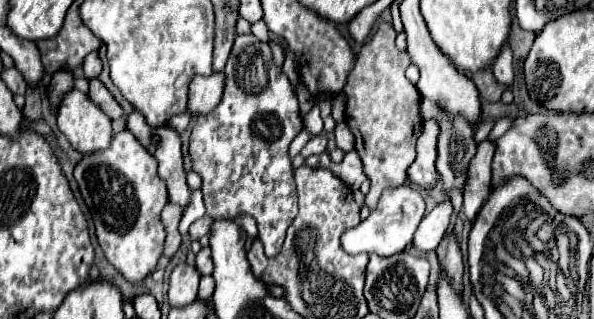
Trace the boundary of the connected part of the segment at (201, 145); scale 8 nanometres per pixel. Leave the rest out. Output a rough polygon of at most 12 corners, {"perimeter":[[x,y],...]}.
{"perimeter":[[236,35],[190,159],[208,215],[250,215],[268,257],[304,129],[272,47]]}

